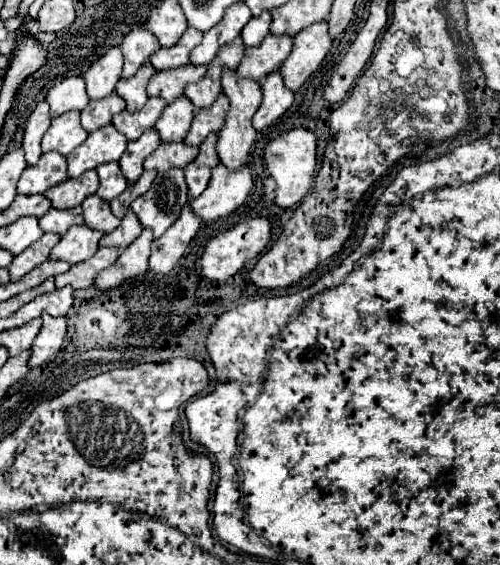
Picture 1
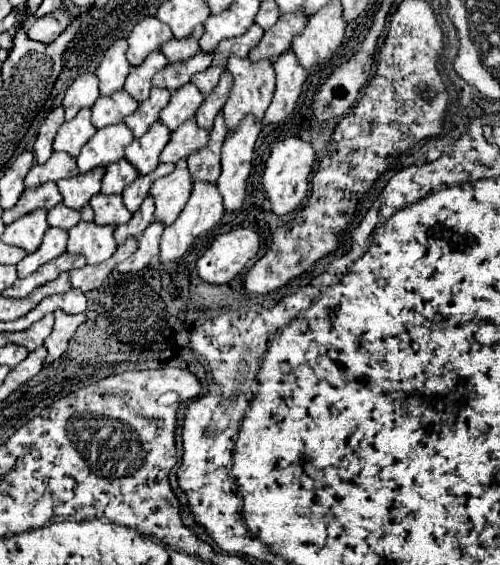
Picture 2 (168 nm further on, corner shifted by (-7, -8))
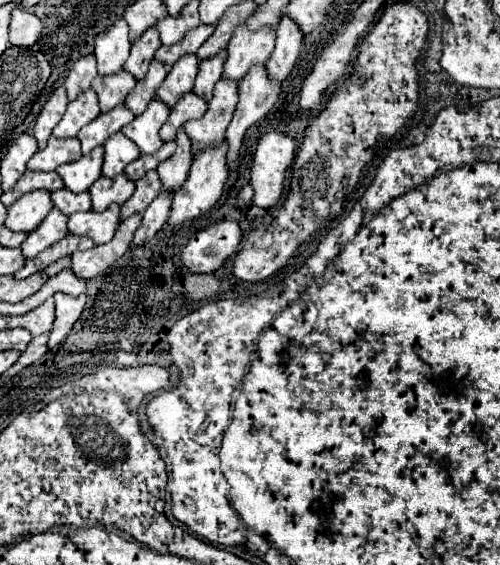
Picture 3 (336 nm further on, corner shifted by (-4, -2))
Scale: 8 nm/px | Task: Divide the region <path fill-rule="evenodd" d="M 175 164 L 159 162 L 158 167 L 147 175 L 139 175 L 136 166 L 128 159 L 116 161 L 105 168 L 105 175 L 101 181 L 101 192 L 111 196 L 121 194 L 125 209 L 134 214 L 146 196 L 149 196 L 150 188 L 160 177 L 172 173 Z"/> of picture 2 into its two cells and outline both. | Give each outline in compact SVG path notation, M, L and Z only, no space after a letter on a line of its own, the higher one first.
M128 159L116 161L105 168L105 175L101 181L101 192L111 196L112 194L122 194L127 185L139 177L136 166L132 165Z
M159 162L158 167L151 173L136 177L136 180L132 181L131 185L127 185L127 188L124 188L124 192L121 194L125 209L128 209L129 213L134 214L140 208L144 198L149 196L149 191L154 181L172 173L174 168L175 164Z

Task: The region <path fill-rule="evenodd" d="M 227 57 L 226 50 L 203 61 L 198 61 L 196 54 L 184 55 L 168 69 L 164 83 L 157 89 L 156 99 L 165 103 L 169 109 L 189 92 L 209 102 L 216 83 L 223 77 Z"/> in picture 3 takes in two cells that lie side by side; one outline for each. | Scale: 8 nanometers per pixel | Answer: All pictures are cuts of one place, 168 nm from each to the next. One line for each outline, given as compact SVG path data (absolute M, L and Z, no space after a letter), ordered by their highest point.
M226 50L199 63L199 74L195 80L192 92L202 98L205 102L212 99L212 92L215 85L222 79L222 73L227 61L228 53Z
M196 54L184 55L184 58L179 59L177 64L168 69L164 83L157 89L156 99L171 109L181 97L192 92L199 74L199 63Z

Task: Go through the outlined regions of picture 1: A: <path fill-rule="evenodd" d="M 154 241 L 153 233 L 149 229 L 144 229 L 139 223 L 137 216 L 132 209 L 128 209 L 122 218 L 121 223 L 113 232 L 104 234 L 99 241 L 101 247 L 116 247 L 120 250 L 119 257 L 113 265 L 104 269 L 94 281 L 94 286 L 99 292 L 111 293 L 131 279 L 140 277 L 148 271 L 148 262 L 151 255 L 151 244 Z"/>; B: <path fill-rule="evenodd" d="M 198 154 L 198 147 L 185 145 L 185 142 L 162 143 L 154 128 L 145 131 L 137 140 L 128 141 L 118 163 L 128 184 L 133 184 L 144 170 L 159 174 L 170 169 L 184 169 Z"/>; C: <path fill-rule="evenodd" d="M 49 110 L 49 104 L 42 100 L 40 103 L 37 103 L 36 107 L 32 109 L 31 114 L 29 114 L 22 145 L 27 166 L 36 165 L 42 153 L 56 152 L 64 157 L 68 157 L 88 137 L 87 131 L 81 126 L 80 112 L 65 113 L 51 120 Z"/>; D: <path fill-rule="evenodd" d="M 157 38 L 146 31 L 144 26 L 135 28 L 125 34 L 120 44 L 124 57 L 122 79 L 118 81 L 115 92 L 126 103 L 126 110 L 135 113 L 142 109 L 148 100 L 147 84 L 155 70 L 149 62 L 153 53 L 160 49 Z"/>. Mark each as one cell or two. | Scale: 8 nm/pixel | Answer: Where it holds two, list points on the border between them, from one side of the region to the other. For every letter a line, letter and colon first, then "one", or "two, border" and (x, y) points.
A: two, border (143, 228), (136, 238), (121, 251)
B: two, border (161, 144), (144, 160), (144, 169)
C: two, border (52, 120), (41, 138), (40, 148), (42, 152)
D: two, border (147, 62), (133, 76), (122, 79)

